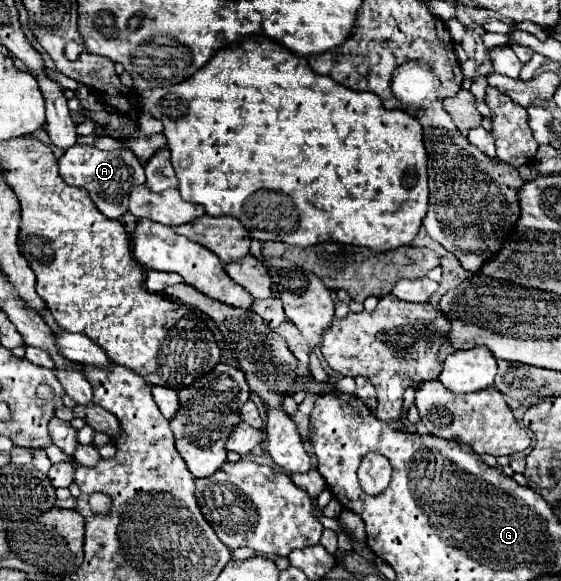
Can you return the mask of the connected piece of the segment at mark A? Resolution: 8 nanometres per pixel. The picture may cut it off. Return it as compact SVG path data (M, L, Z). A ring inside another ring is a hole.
M74 145L58 159L58 165L62 179L68 185L86 189L98 211L108 219L120 219L128 211L128 197L132 189L146 181L140 161L128 149L100 151L94 145Z

